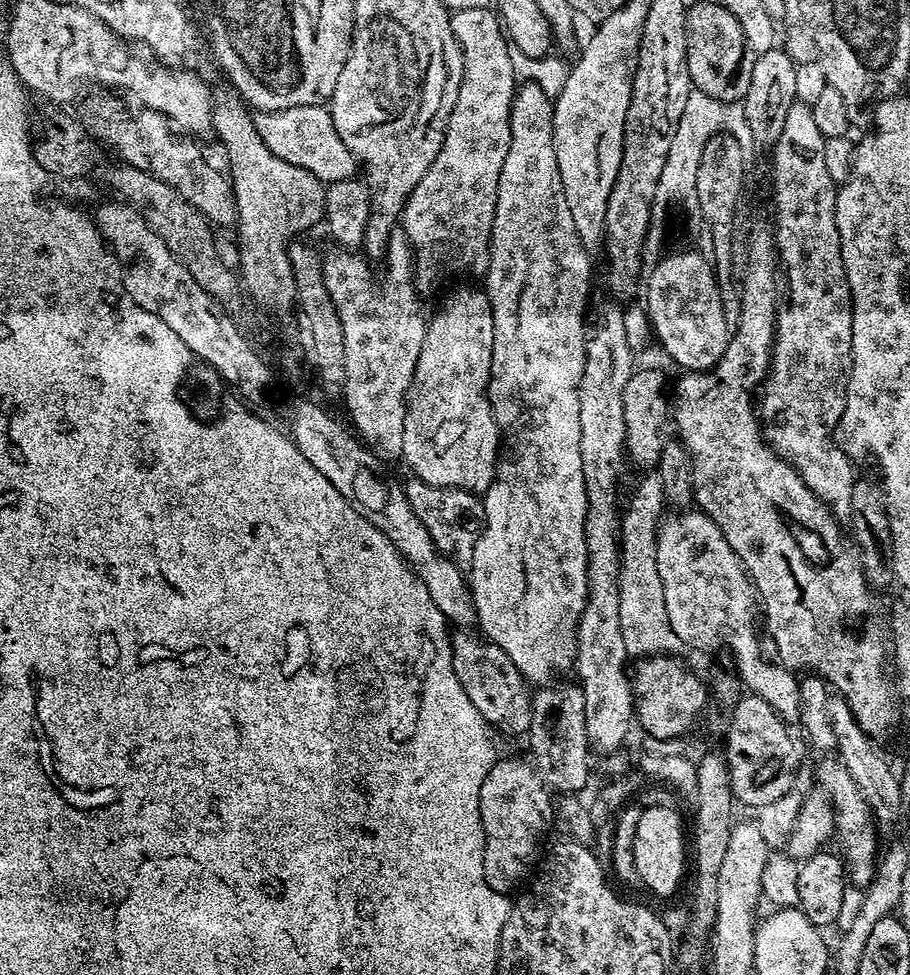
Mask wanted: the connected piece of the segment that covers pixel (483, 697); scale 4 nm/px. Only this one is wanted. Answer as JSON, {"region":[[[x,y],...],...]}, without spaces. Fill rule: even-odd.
{"region":[[[460,630],[451,637],[454,674],[458,674],[458,682],[462,682],[462,690],[466,690],[466,698],[474,702],[474,710],[478,710],[485,724],[493,729],[501,728],[504,732],[527,733],[531,726],[532,696],[524,676],[496,644],[479,635],[476,635],[477,637],[468,635],[472,634]]]}

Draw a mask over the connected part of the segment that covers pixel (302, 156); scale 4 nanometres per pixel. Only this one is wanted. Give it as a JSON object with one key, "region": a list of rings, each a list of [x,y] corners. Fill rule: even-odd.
{"region":[[[324,104],[310,106],[290,106],[290,110],[277,112],[256,112],[256,132],[262,142],[274,154],[290,166],[314,174],[322,182],[350,180],[357,175],[358,161],[356,155],[338,138],[334,130],[332,113]]]}

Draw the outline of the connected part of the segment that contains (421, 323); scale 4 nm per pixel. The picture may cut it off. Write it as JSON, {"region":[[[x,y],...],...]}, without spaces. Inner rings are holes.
{"region":[[[395,231],[389,244],[388,263],[394,272],[394,294],[387,300],[380,293],[376,280],[372,277],[373,265],[359,251],[338,250],[342,252],[324,252],[324,276],[326,289],[333,300],[334,309],[341,319],[342,333],[345,339],[345,380],[342,403],[348,407],[348,416],[355,435],[366,445],[373,457],[399,461],[404,455],[402,450],[402,430],[404,429],[404,402],[408,398],[408,387],[412,385],[418,354],[422,350],[427,321],[418,306],[417,293],[413,290],[414,261],[412,249],[408,245],[403,231]]]}

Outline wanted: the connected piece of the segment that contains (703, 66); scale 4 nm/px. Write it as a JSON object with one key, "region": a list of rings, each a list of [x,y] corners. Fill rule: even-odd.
{"region":[[[720,2],[689,3],[687,10],[686,66],[693,89],[702,94],[710,94],[710,98],[718,98],[722,102],[734,104],[743,101],[746,86],[750,86],[750,74],[742,69],[749,59],[750,49],[742,34],[742,26],[738,26],[738,18],[734,18],[734,14],[730,14],[730,10],[726,10]]]}

